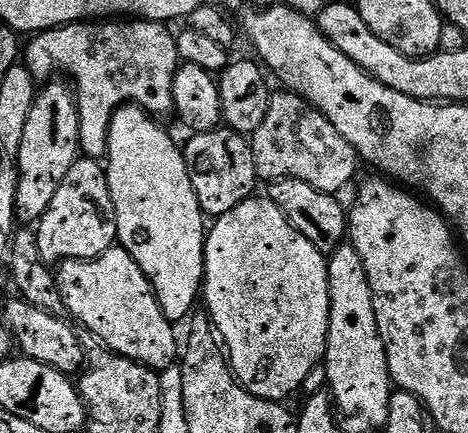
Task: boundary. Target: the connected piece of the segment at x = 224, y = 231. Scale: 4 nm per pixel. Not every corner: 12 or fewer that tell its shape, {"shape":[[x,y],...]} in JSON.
{"shape":[[272,200],[210,225],[201,300],[249,394],[327,355],[328,257]]}

